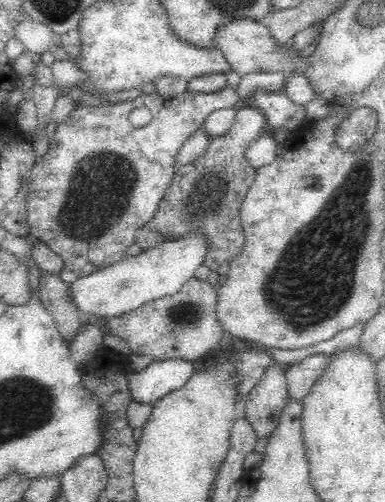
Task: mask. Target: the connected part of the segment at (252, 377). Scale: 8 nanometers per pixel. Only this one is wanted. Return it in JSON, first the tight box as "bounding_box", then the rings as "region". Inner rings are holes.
{"bounding_box":[236,348,279,398],"region":[[[258,348],[249,349],[241,352],[236,361],[237,370],[239,370],[239,384],[238,395],[241,398],[246,395],[263,379],[265,371],[273,364],[279,364],[273,359],[273,355],[266,352],[260,352]]]}

